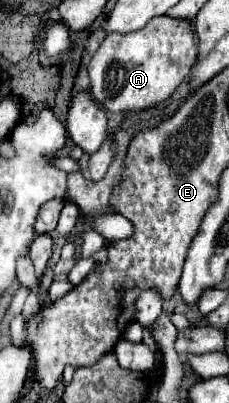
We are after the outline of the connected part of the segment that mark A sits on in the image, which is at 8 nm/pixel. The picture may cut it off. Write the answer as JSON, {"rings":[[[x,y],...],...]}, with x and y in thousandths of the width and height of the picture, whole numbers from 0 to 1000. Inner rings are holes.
{"rings":[[[686,40],[616,74],[493,84],[450,99],[389,154],[397,238],[476,278],[624,278],[677,268],[817,194],[852,144],[860,114],[834,55]]]}

